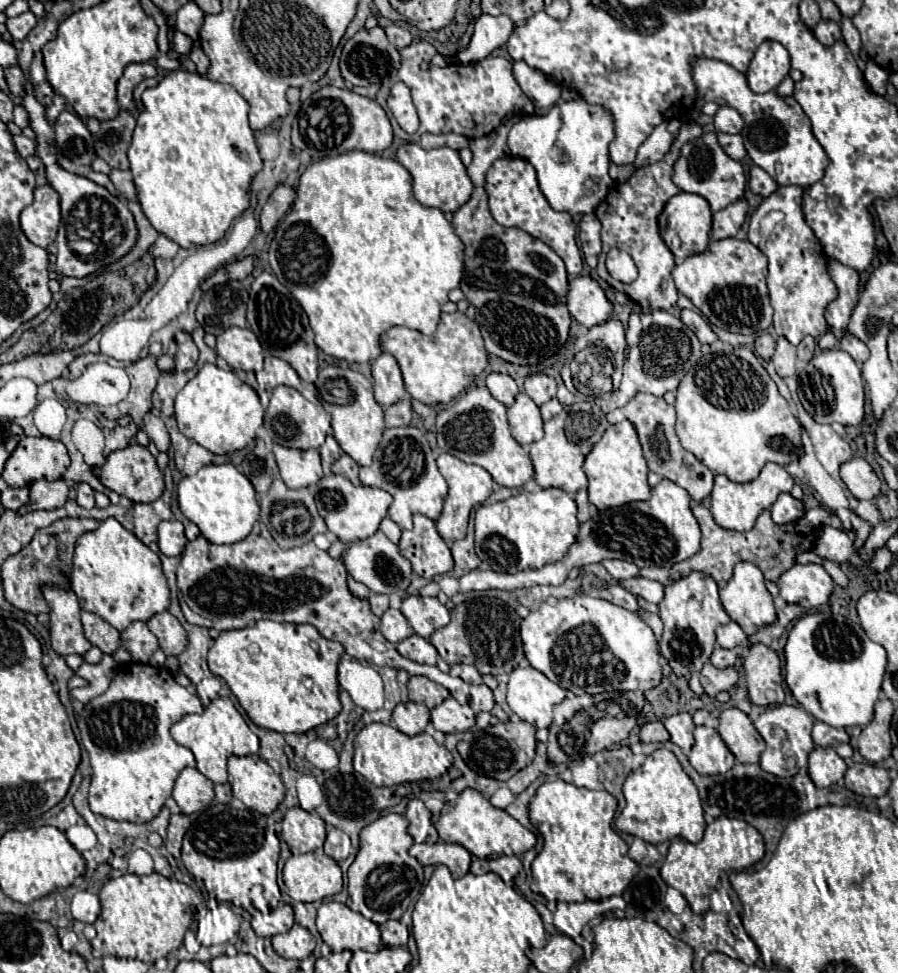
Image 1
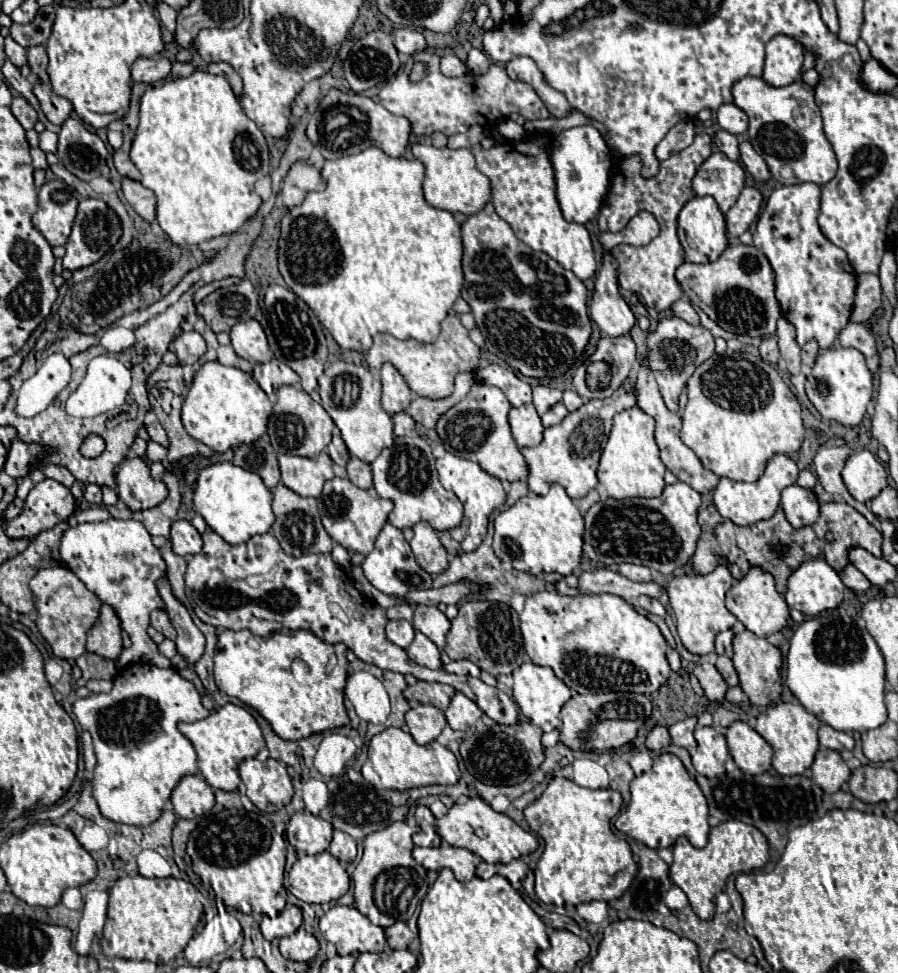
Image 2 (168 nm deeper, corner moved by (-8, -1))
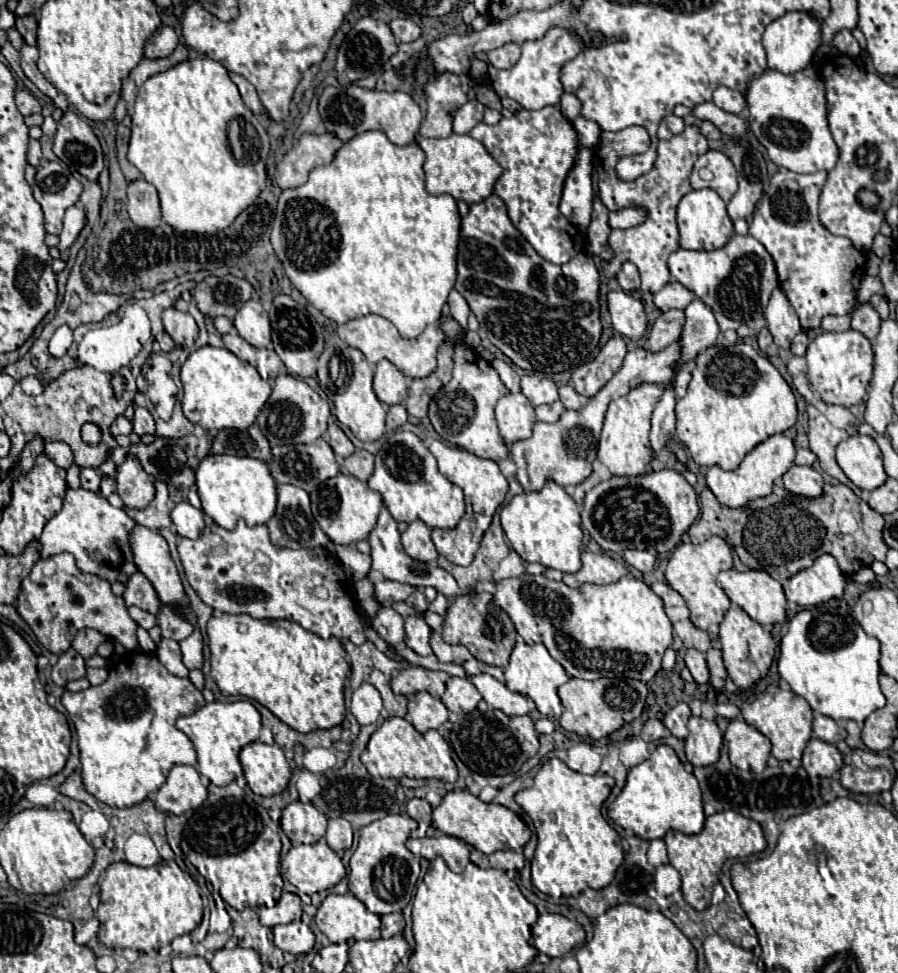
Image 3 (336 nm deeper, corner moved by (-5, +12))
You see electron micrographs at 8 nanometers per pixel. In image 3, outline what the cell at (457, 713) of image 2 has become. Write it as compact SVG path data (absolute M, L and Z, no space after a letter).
M450 677L446 681L446 691L442 695L442 703L448 707L448 711L452 711L456 715L466 715L472 709L476 709L480 699L482 699L482 695L468 679Z

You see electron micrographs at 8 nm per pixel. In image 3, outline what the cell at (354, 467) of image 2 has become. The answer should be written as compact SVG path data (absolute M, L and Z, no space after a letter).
M358 449L354 451L350 457L346 457L344 461L344 467L360 481L368 481L370 475L374 473L374 455L364 451L364 449Z

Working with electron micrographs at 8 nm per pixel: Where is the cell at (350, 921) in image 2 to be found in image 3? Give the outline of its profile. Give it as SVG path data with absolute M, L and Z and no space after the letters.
M352 893L328 895L314 917L318 929L330 943L346 943L348 939L380 939L380 917L366 911L364 903Z

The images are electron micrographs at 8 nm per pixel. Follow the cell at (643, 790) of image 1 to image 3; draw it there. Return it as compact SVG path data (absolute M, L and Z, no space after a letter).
M658 745L656 751L640 765L628 771L626 785L622 793L610 803L608 817L626 831L632 831L640 839L662 839L668 829L694 835L704 827L702 795L698 781L692 773L684 769L674 749L668 745Z

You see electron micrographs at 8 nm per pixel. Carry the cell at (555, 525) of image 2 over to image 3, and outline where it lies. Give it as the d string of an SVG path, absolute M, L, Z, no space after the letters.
M554 481L546 483L542 491L516 495L500 513L502 529L510 541L510 547L530 563L558 569L562 573L576 573L582 567L582 529L580 509L574 499L558 487Z

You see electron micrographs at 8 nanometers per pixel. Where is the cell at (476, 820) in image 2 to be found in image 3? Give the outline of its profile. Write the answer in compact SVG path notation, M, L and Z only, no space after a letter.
M460 789L444 795L442 803L432 813L432 827L442 831L444 835L452 835L452 837L466 841L468 845L476 847L478 851L482 851L486 855L494 853L500 847L520 851L532 835L530 829L526 827L526 823L514 811L506 809L504 805L484 803L470 791L460 791Z

